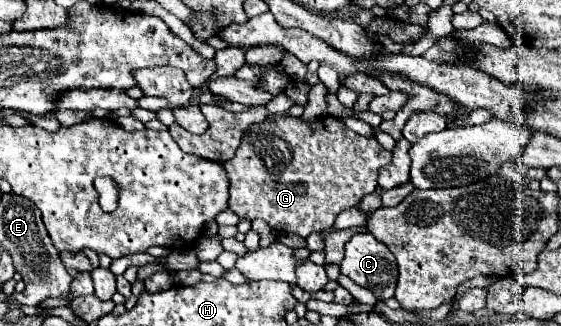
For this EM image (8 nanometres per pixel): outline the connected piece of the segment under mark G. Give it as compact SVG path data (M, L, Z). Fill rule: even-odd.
M321 117L319 121L273 119L251 125L241 139L233 159L223 167L231 181L229 209L241 219L263 219L275 231L307 237L313 231L327 231L337 215L355 207L365 195L377 189L377 171L391 161L391 151L383 149L375 137L363 137L345 127L341 119Z

